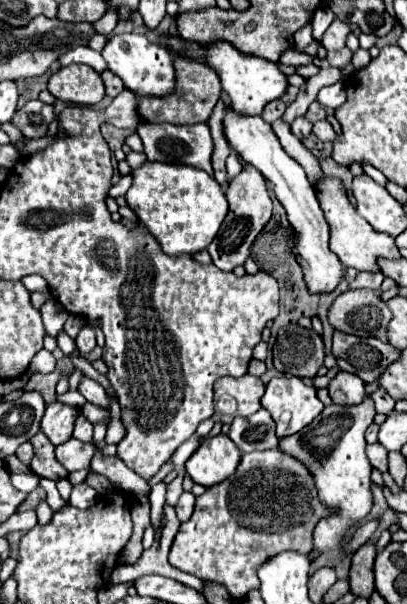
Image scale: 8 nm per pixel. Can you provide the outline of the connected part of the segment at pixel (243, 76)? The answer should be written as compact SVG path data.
M165 36L165 42L169 46L173 46L177 52L185 48L189 58L203 60L207 66L211 66L217 72L217 76L221 78L223 92L229 96L229 106L235 112L241 112L241 114L247 114L247 116L261 116L263 114L263 108L271 100L281 98L281 94L287 90L287 78L277 68L275 62L269 62L269 60L257 58L257 56L245 56L245 54L237 52L231 44L221 42L221 44L213 44L209 48L201 48L199 44L185 42L181 38L167 38L167 36Z

